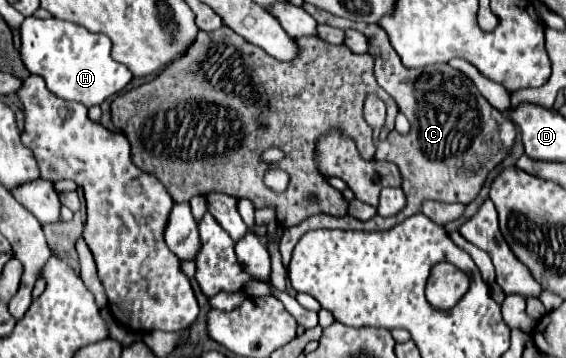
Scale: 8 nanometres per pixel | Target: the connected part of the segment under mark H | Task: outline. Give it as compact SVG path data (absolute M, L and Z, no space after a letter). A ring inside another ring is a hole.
M25 17L21 23L21 59L25 67L41 75L47 87L69 101L79 101L87 107L101 105L113 93L119 93L129 81L131 73L125 65L111 59L111 41L105 35L89 33L85 27L61 19Z

